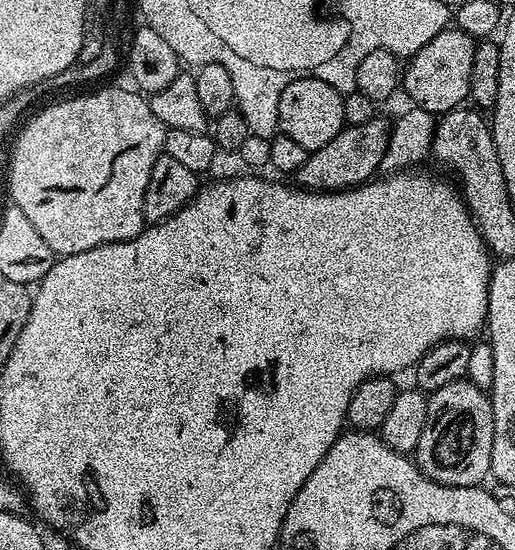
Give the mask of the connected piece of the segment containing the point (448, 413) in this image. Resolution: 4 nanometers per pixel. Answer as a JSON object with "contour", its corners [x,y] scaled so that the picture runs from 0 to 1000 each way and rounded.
{"contour":[[[907,687],[891,689],[882,693],[874,700],[862,700],[858,707],[837,713],[831,718],[831,771],[827,780],[819,780],[819,802],[812,802],[808,818],[804,822],[804,840],[810,849],[814,849],[816,858],[835,875],[843,875],[850,882],[866,882],[872,885],[920,885],[932,880],[938,880],[942,875],[940,869],[948,864],[948,855],[955,849],[955,827],[959,835],[959,822],[965,818],[963,811],[963,793],[967,789],[963,780],[963,753],[955,747],[955,727],[951,724],[948,711],[938,711],[928,707],[918,696],[911,696]]]}

